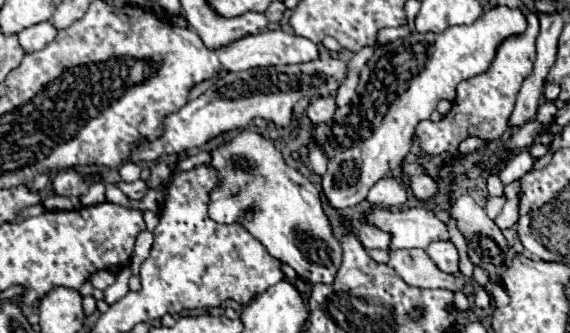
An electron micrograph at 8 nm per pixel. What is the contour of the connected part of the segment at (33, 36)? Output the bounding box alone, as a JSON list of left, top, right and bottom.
[19,22,57,52]

